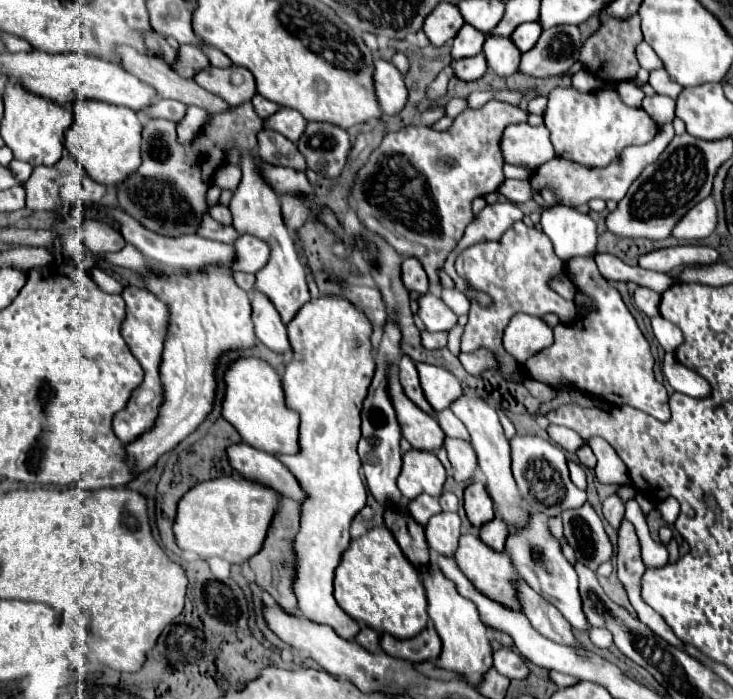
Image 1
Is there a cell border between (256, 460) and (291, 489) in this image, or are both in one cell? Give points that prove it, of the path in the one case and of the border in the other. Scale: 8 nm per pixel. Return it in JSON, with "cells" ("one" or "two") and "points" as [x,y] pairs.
{"cells":"one","points":[[273,476]]}

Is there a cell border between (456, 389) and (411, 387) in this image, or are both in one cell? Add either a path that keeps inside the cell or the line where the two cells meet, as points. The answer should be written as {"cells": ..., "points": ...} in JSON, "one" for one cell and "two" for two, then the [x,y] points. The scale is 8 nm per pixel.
{"cells":"two","points":[[415,364],[419,375],[419,382],[423,389],[423,394],[426,396],[428,403],[430,403],[430,405],[434,408],[436,414]]}

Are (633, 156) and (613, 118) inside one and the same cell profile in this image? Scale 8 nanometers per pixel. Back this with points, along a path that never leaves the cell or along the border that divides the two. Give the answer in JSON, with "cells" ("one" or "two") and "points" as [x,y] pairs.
{"cells":"two","points":[[557,156],[581,163],[589,168],[608,167],[608,165],[621,159],[622,151],[625,151],[626,147],[643,145],[654,139],[659,126]]}

